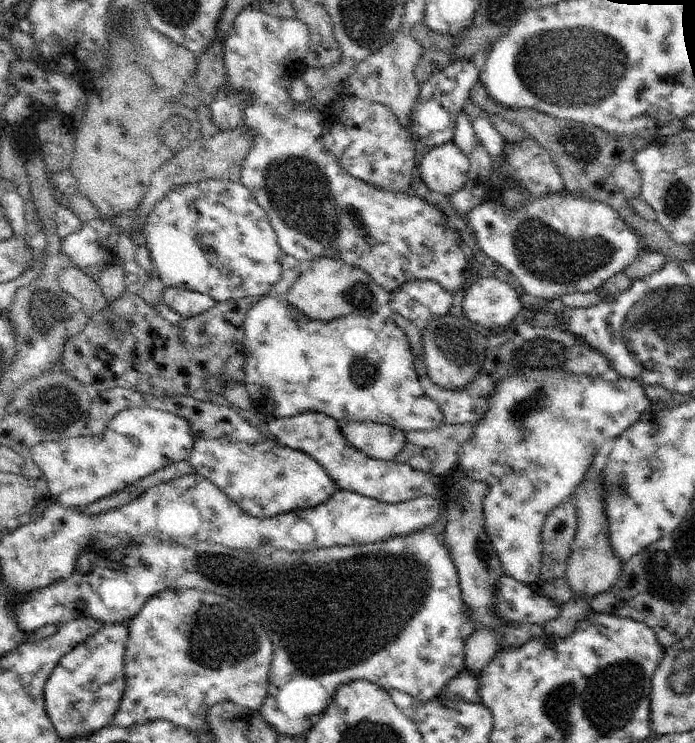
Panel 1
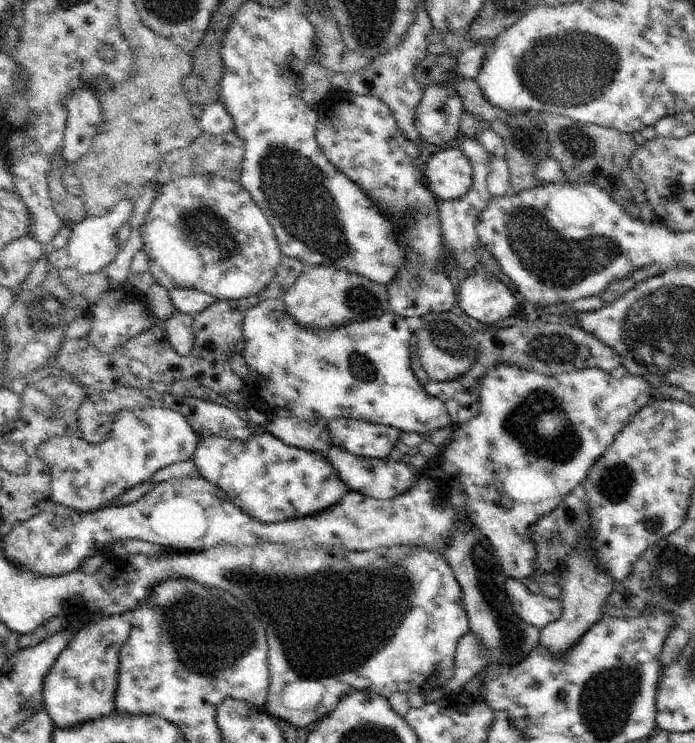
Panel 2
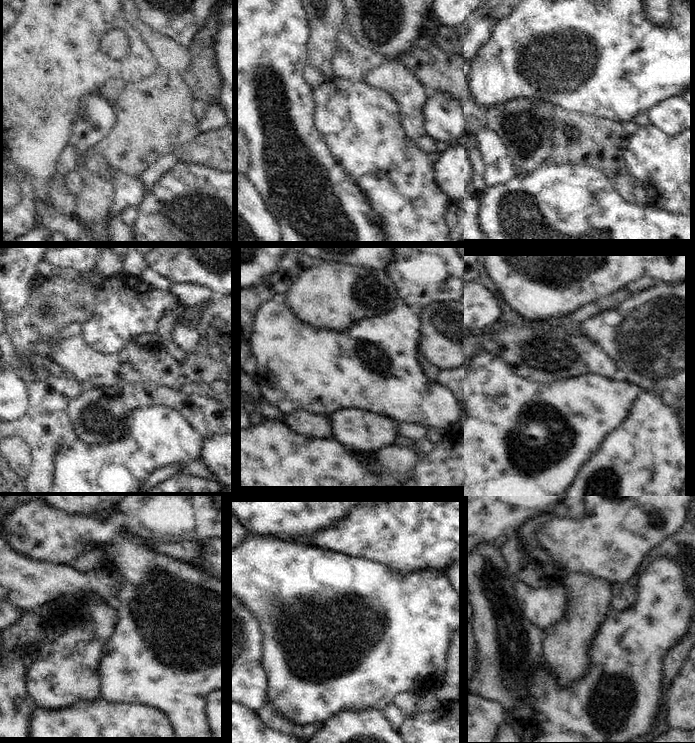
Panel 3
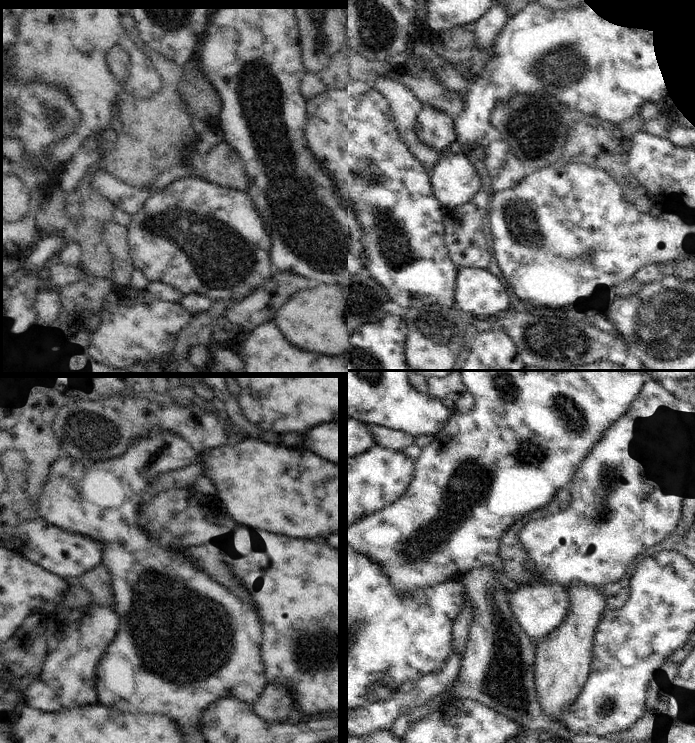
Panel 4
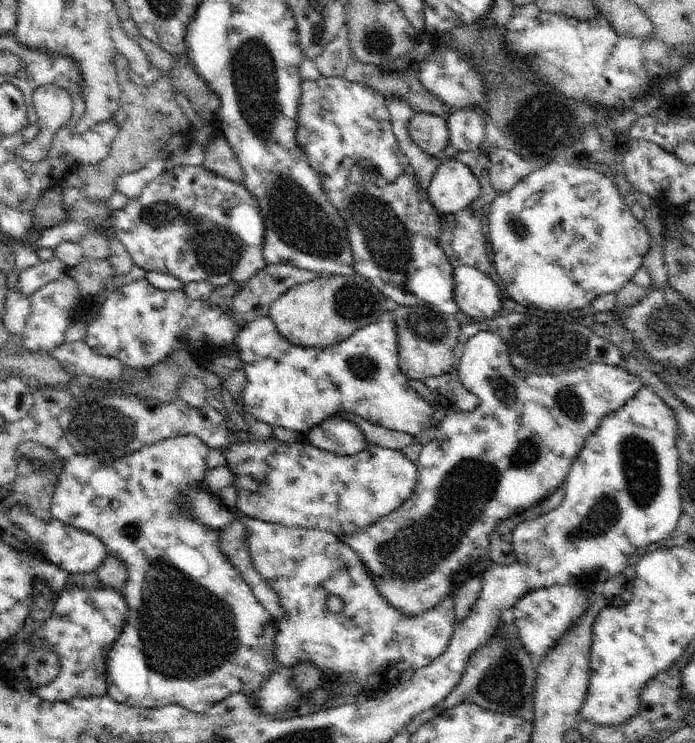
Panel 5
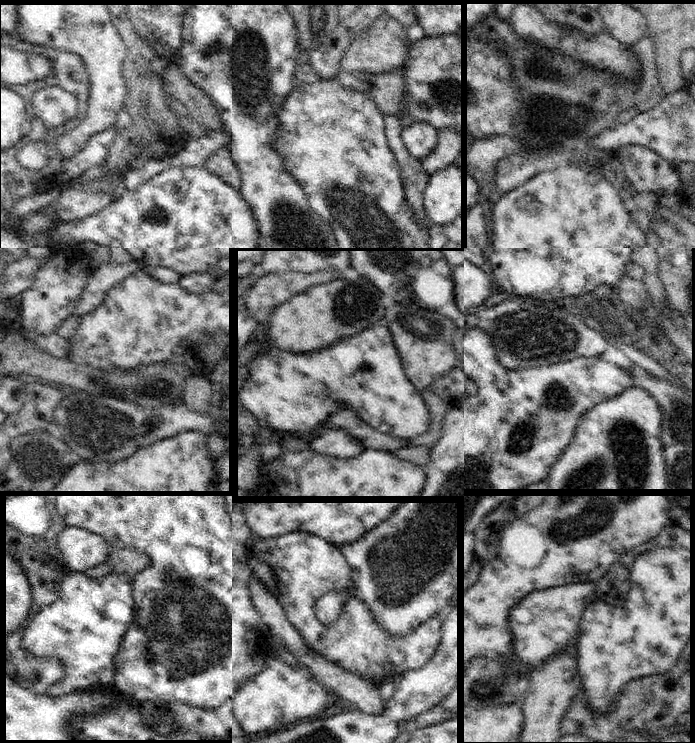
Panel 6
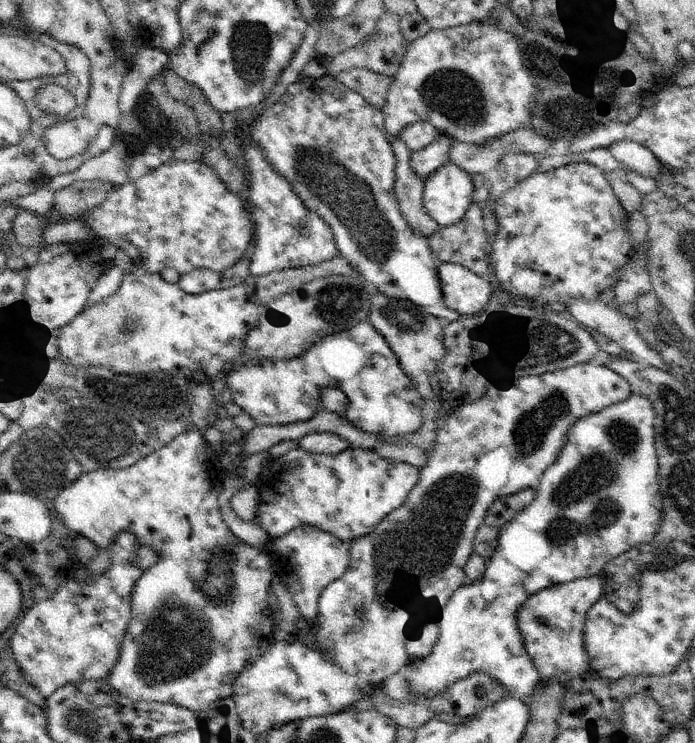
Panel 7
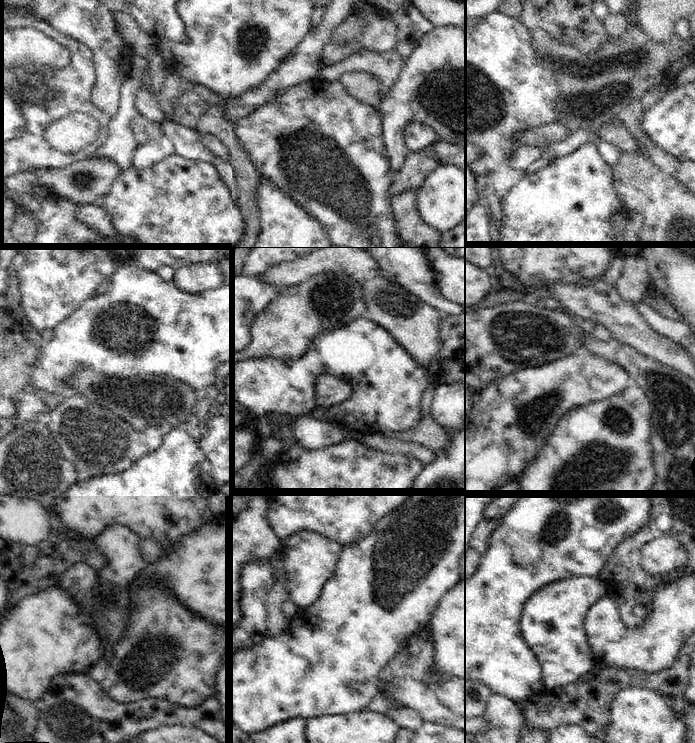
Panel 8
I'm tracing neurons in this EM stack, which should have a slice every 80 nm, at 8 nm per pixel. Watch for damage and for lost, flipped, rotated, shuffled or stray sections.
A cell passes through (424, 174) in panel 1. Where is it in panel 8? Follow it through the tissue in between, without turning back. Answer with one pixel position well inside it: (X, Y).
(446, 198)

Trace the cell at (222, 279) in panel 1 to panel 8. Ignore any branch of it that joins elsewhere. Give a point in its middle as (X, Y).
(181, 210)

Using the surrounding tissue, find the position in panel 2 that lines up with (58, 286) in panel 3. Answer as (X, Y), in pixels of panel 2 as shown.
(59, 290)

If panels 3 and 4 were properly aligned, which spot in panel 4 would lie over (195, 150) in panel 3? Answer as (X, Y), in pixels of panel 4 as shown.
(195, 166)

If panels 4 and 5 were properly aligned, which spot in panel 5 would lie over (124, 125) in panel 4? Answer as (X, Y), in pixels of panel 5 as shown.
(122, 116)

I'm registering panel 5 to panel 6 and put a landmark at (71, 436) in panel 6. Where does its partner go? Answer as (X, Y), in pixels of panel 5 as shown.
(74, 441)

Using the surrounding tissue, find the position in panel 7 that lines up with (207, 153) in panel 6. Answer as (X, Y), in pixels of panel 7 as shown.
(207, 149)

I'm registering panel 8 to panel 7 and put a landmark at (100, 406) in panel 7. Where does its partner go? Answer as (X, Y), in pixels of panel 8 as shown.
(97, 408)

